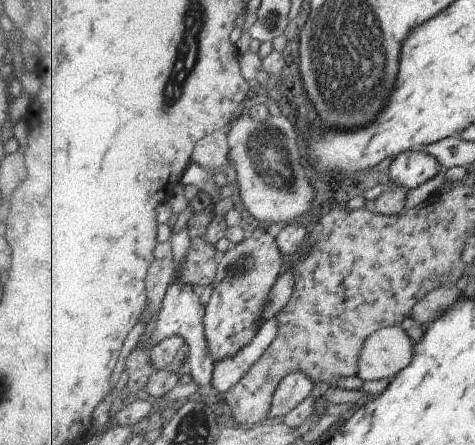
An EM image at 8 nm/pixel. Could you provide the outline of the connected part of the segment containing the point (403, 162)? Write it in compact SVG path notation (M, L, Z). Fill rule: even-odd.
M416 150L395 158L386 172L392 180L390 185L396 184L410 189L438 178L444 171L442 162L436 160L432 154L426 150Z

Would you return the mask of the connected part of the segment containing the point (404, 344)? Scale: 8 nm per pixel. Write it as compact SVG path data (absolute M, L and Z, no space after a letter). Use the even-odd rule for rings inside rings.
M402 327L385 328L372 334L366 348L361 350L359 376L366 381L400 374L412 362L414 342Z

